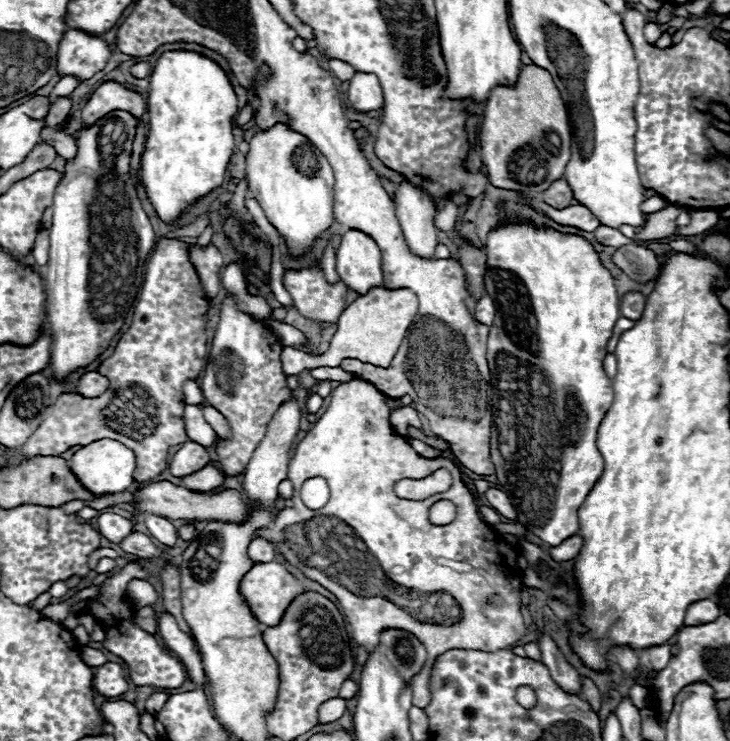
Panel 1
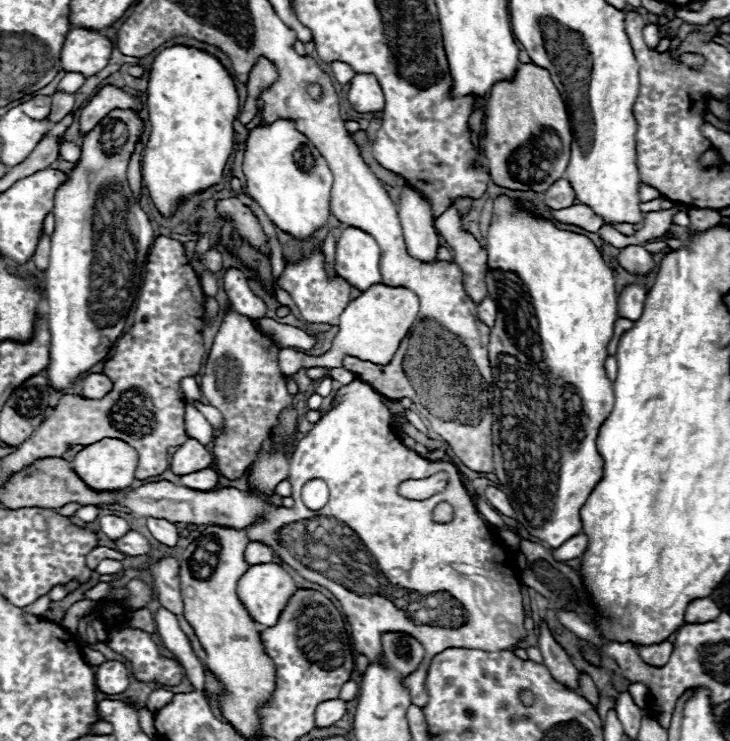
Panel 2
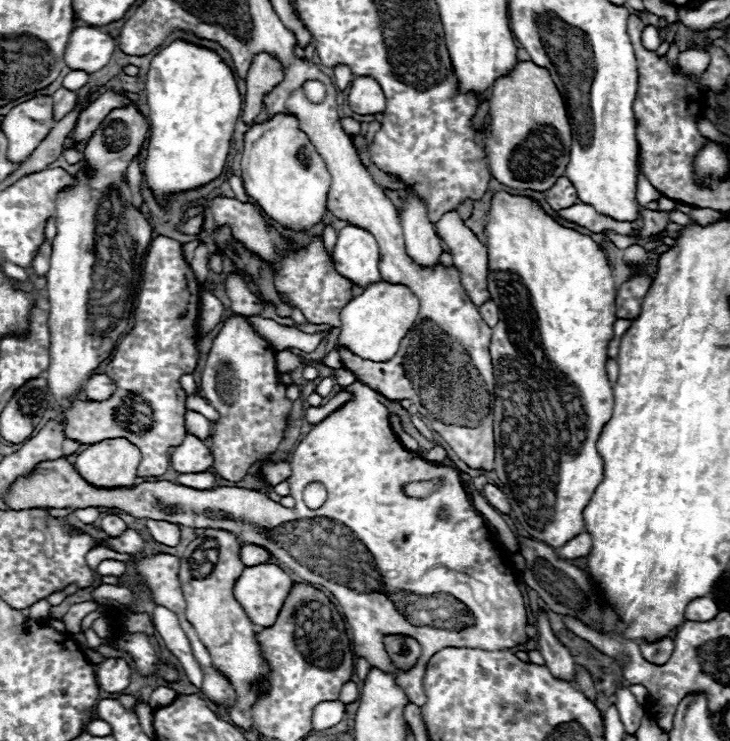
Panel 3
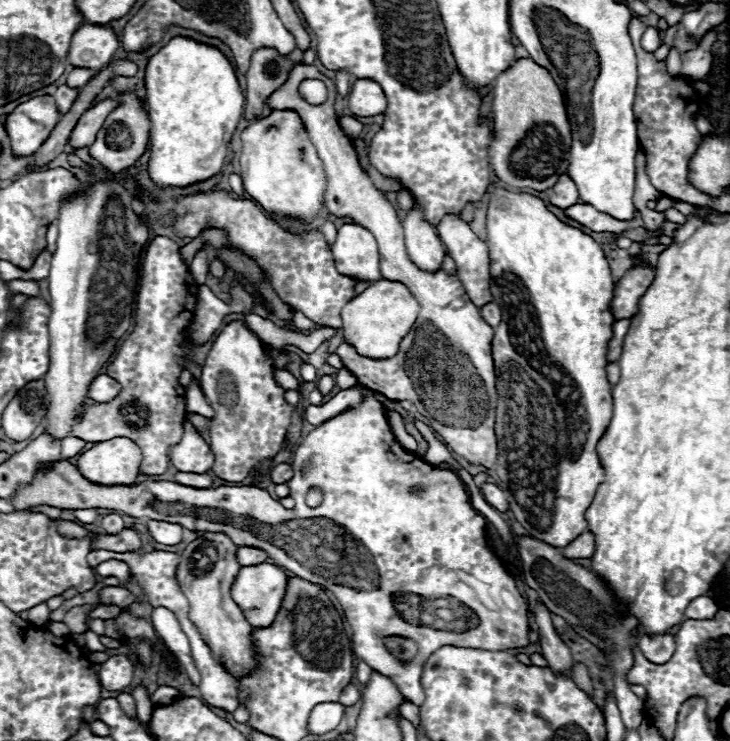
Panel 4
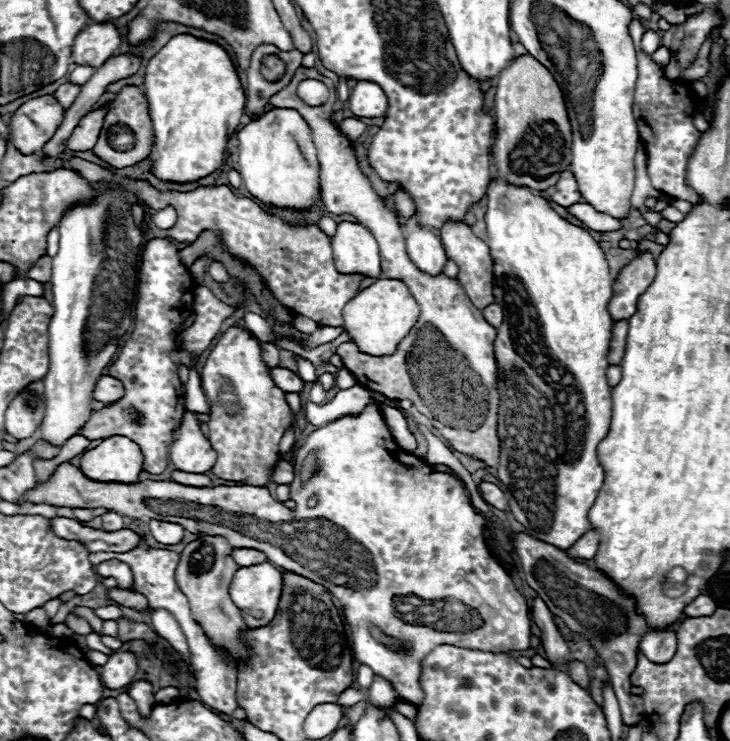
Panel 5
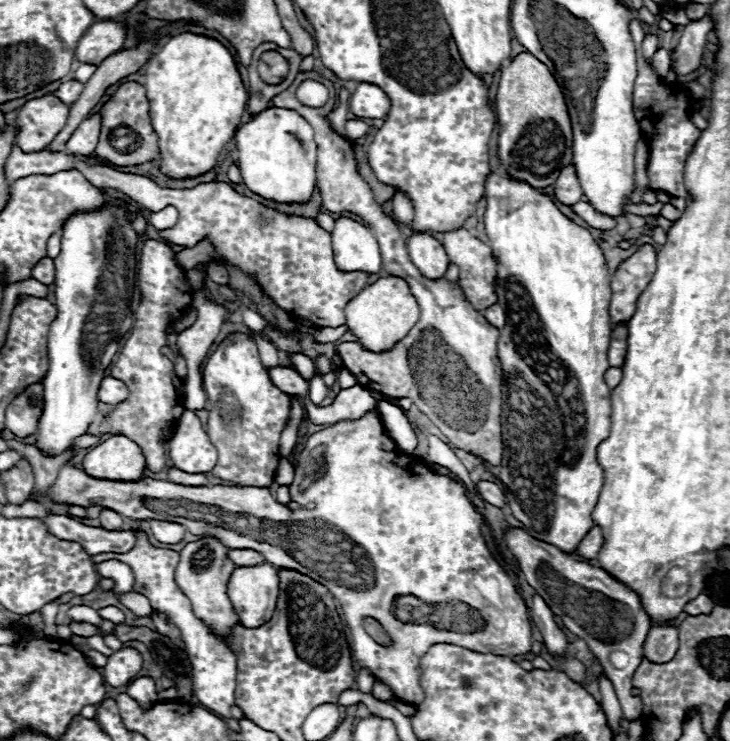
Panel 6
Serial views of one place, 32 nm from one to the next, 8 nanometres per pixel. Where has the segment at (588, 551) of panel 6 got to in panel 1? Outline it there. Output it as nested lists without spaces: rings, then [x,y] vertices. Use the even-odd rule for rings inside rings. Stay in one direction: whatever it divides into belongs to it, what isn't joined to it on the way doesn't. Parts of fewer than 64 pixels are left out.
[[[572,536],[572,538],[564,540],[564,542],[558,544],[558,546],[550,546],[550,548],[548,548],[548,554],[550,554],[552,560],[564,562],[564,560],[576,558],[578,552],[580,552],[580,548],[582,548],[582,538],[580,538],[580,536]]]

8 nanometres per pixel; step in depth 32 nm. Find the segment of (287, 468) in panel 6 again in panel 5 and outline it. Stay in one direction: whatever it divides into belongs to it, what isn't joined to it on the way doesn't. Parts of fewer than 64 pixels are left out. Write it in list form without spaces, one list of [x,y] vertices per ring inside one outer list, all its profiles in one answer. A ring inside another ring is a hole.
[[[280,462],[272,470],[272,482],[276,482],[276,484],[288,484],[288,482],[292,482],[292,478],[294,478],[294,468],[288,462]]]

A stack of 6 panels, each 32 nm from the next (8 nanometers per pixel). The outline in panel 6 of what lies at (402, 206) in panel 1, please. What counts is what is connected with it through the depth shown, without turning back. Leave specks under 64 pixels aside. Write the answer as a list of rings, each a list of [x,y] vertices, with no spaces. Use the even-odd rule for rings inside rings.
[[[410,228],[412,236],[406,240],[408,256],[416,264],[416,268],[428,278],[444,276],[448,268],[448,256],[444,246],[430,232],[416,232]]]

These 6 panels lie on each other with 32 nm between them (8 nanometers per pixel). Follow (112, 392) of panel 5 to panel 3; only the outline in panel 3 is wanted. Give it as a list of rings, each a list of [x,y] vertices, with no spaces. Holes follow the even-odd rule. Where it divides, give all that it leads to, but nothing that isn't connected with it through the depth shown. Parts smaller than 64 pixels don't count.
[[[94,374],[84,384],[84,394],[90,400],[106,400],[114,390],[116,390],[116,384],[106,374]]]

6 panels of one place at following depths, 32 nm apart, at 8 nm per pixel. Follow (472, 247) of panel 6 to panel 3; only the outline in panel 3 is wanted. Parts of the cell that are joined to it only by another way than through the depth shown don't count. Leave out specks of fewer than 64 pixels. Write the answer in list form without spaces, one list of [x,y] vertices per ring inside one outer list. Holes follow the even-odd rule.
[[[456,210],[446,212],[446,214],[436,222],[435,228],[436,232],[438,232],[438,236],[446,242],[446,248],[450,250],[450,254],[452,254],[452,258],[454,258],[454,264],[456,264],[458,270],[460,270],[462,286],[464,286],[464,290],[468,292],[470,300],[472,300],[476,306],[484,304],[484,300],[490,298],[488,282],[486,282],[486,278],[488,278],[488,250],[486,250],[486,246],[464,226],[464,222],[462,222],[462,218],[458,216]]]

